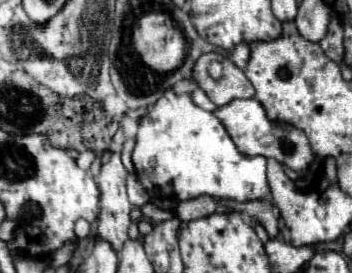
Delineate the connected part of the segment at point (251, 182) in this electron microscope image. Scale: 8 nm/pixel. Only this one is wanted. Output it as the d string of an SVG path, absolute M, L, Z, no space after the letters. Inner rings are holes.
M167 90L155 102L139 122L131 160L141 186L151 198L189 200L207 194L247 202L271 196L267 160L263 156L243 156L223 124L211 112L195 106L189 94L177 96L173 90Z

